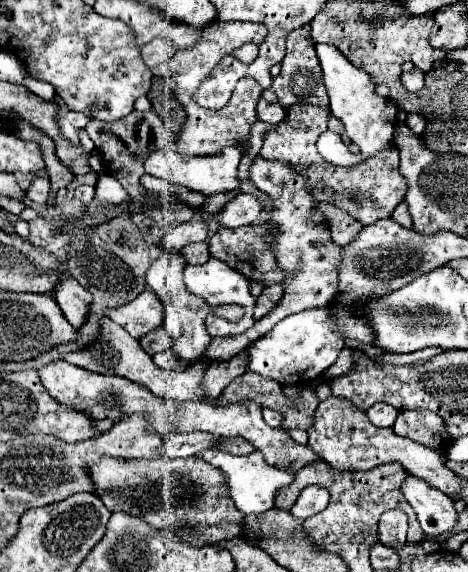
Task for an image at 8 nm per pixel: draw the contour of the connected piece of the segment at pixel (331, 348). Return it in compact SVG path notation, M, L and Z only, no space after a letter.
M330 306L312 308L280 320L270 332L266 332L256 342L252 342L246 352L248 358L246 370L272 378L282 386L306 384L336 362L338 348L342 346L344 340L340 340L340 336L332 328Z

